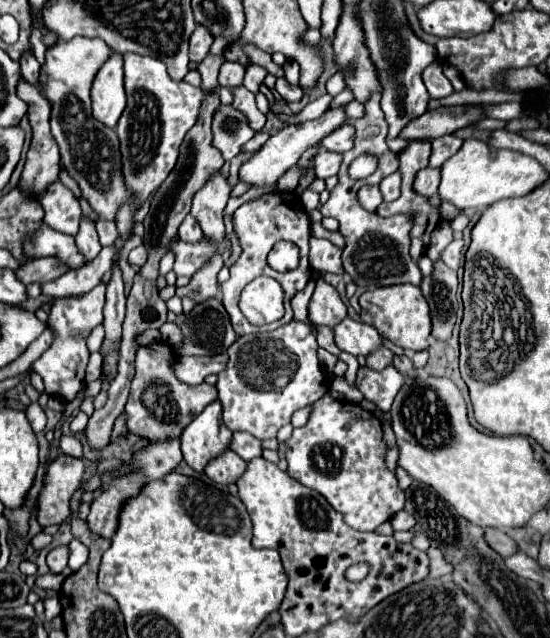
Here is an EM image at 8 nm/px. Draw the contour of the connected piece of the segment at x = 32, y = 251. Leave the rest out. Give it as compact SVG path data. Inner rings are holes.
M45 222L35 230L35 234L23 240L23 254L33 260L53 256L71 270L77 270L83 264L87 264L87 258L79 252L75 238L55 232Z

